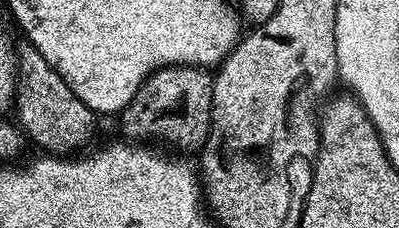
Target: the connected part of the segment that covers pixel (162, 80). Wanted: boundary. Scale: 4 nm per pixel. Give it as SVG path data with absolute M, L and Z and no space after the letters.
M160 67L140 85L136 97L120 113L122 127L134 141L163 139L176 147L201 148L210 136L214 75L200 67Z

